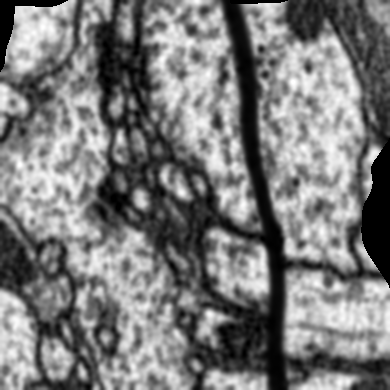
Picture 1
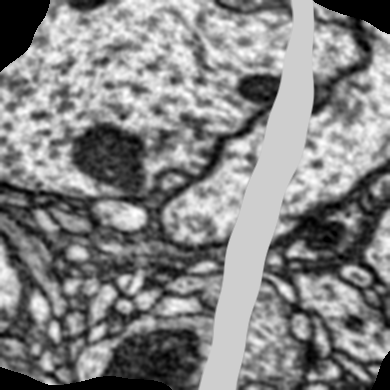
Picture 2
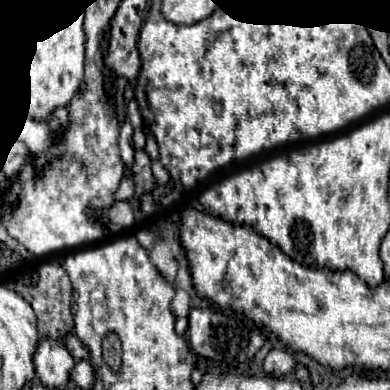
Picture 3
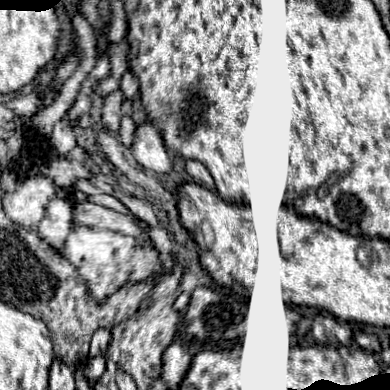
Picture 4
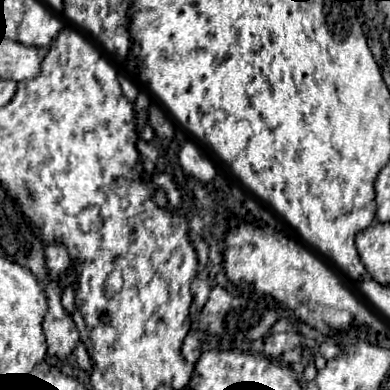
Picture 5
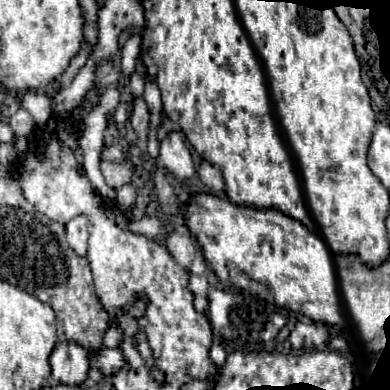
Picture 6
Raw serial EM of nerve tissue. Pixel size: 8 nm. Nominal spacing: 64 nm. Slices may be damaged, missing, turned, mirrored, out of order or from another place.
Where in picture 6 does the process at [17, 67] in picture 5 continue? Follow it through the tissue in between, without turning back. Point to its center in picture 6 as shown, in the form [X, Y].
[37, 105]

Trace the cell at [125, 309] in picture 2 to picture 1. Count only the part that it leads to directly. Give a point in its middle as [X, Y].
[51, 258]

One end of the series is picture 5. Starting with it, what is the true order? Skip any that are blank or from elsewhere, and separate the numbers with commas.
5, 1, 3, 6, 4, 2

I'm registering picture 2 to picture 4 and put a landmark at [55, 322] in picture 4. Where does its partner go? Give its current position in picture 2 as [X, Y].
[257, 371]

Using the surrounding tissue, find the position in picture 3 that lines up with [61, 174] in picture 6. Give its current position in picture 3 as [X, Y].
[58, 214]

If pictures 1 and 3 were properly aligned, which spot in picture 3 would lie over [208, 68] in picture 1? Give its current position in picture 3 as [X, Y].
[208, 106]

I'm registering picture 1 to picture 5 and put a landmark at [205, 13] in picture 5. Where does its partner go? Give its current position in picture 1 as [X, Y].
[211, 19]

